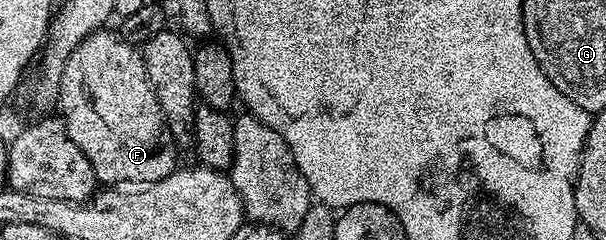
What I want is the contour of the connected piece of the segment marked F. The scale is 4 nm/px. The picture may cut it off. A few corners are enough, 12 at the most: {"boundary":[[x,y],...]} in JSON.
{"boundary":[[95,30],[59,108],[101,186],[145,187],[178,146],[141,50]]}

